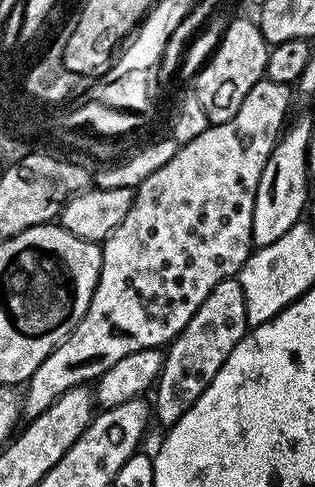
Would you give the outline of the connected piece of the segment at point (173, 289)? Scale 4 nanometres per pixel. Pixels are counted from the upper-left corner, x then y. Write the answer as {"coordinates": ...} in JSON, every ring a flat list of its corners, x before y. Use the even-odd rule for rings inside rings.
{"coordinates":[[262,77,255,85,251,85,251,93,247,93,247,97,243,97,243,105,239,105,239,113,235,113,235,117,231,117,231,121,212,124,206,131,199,133,199,137,195,137,195,141,180,144,176,153,171,157,171,161,159,165,159,169,155,169,155,173,151,173,151,177,147,177,142,183,137,184,133,192,133,204,127,217,123,217,123,221,119,221,117,228,100,244,101,272,99,273,99,281,95,285,95,293,91,297,91,305,87,305,87,313,83,313,79,325,75,325,71,334,45,358,43,365,39,365,39,369,35,369,29,382,24,384,23,415,26,420,39,417,39,413,46,411,56,399,63,397,63,393,67,393,72,387,89,385,100,379,103,373,107,373,107,369,111,369,111,365,115,365,115,361,123,361,123,357,127,357,127,353,139,353,148,347,161,349,172,343,174,337,187,325,187,321,191,321,191,317,195,317,199,305,203,305,203,297,207,297,207,293,211,293,211,289,215,289,215,285,219,285,219,281,232,279,238,274,255,247,253,214,255,213,255,193,259,189,259,177,263,177,263,169,267,165,269,154,273,152,273,146,283,134,283,128,286,126,285,114,288,113,289,106,293,103,293,95,295,96,295,91,290,84]]}

